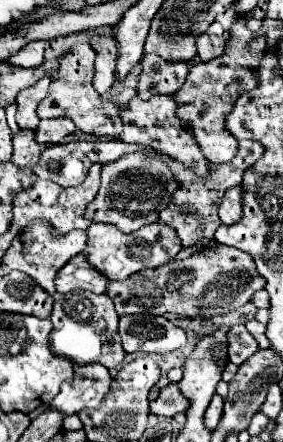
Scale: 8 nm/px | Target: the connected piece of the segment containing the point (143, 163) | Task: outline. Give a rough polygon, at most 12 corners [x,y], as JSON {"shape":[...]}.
{"shape":[[130,153],[102,167],[86,207],[124,233],[158,221],[168,165]]}

